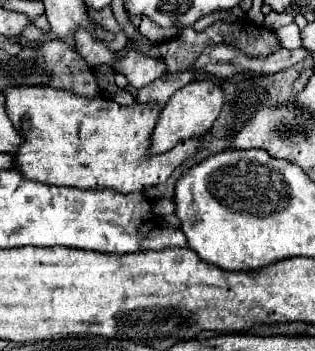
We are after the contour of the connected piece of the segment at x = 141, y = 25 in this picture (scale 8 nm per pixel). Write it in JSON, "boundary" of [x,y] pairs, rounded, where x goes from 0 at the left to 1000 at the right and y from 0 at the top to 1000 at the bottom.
{"boundary":[[[425,46],[413,57],[425,77],[486,123],[533,114],[559,97],[559,80],[511,80],[460,46]]]}

